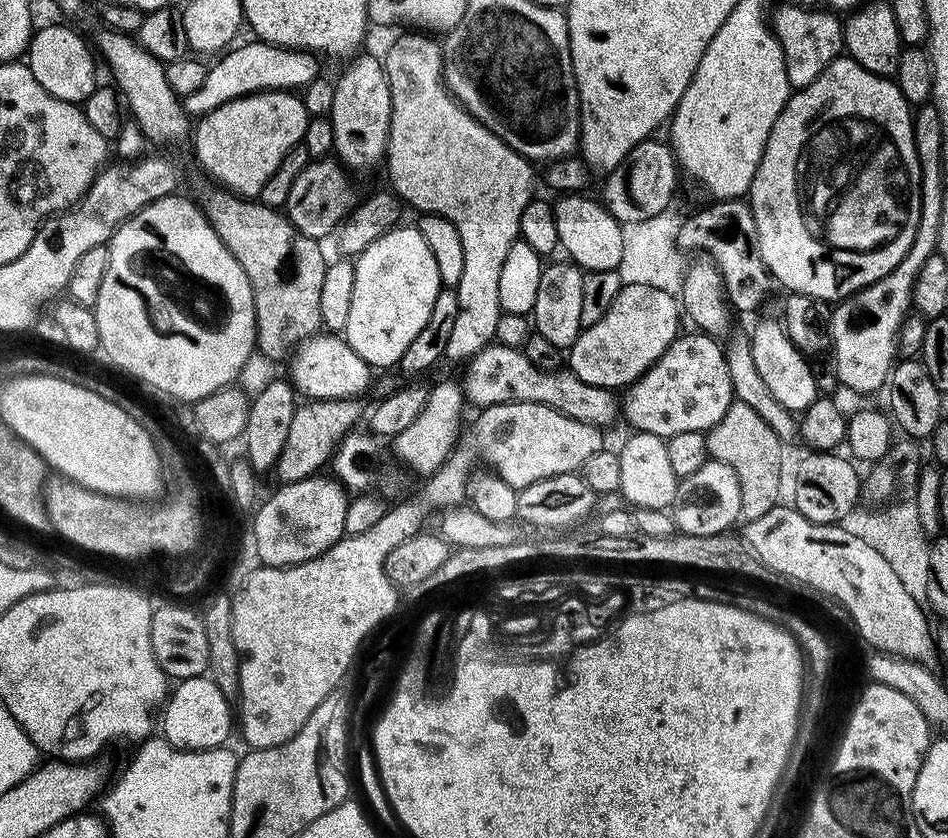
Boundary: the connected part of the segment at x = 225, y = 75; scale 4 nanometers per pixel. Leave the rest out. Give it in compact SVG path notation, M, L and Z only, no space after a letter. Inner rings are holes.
M237 43L217 59L221 60L216 65L213 63L209 67L206 82L202 82L201 89L194 90L194 94L183 97L182 103L189 117L205 116L208 112L218 110L218 106L226 102L243 96L252 96L256 92L303 90L321 75L319 64L321 61L315 55L296 52L292 48L280 48L277 44L255 43Z

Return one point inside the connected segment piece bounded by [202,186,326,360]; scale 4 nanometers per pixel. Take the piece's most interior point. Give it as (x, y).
(285, 267)

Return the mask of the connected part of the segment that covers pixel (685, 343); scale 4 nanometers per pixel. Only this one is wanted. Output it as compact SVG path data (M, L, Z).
M699 330L691 331L678 335L652 368L623 389L622 416L628 419L629 429L665 438L683 434L685 430L707 433L708 429L722 422L726 410L730 410L734 397L730 366L726 366L725 345L715 336L708 336Z

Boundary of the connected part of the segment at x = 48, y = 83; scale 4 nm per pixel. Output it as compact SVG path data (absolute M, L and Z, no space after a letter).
M48 24L45 28L37 27L28 44L26 63L30 74L38 78L38 86L62 102L80 106L98 87L96 64L92 61L93 49L84 42L72 28L64 24Z

